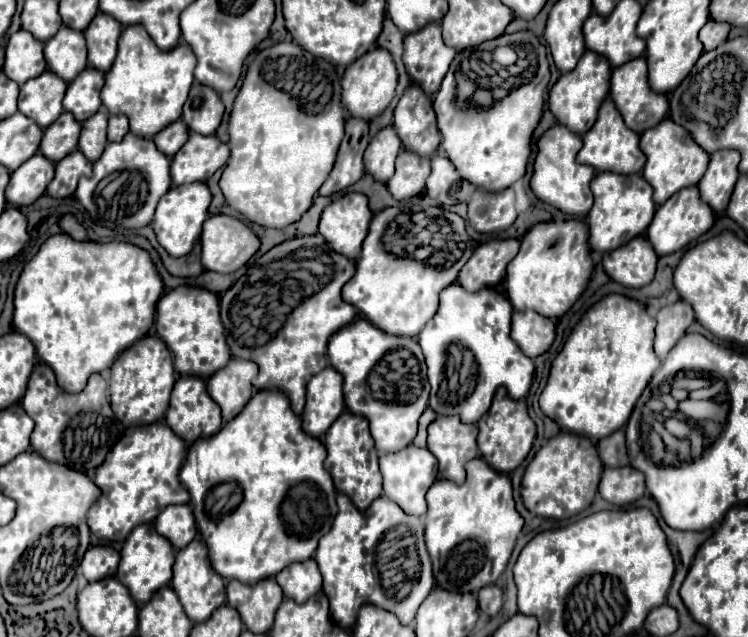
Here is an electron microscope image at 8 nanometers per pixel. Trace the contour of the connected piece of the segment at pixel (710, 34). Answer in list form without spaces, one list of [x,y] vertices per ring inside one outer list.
[[[708,20],[700,30],[700,40],[704,44],[704,50],[706,52],[714,50],[718,44],[722,44],[728,38],[728,32],[730,32],[730,24]]]

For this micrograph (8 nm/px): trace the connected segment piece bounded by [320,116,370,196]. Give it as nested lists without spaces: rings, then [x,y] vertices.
[[[350,116],[346,120],[346,134],[344,134],[344,140],[340,144],[336,164],[334,164],[328,180],[320,188],[322,196],[330,196],[338,190],[348,188],[356,180],[360,180],[360,176],[364,174],[362,156],[364,156],[368,142],[370,142],[368,122],[362,118]]]

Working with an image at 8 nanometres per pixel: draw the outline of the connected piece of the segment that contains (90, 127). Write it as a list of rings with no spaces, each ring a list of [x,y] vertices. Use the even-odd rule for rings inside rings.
[[[104,110],[96,112],[90,116],[90,120],[82,122],[82,132],[78,140],[78,150],[90,160],[98,160],[100,154],[104,152],[108,140],[106,140],[106,124],[108,124],[108,114]]]

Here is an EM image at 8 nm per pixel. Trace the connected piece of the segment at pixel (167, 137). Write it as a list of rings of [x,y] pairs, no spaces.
[[[176,120],[158,132],[154,136],[154,142],[158,144],[160,152],[166,152],[166,156],[172,158],[174,152],[178,152],[178,148],[182,148],[182,144],[186,142],[186,136],[188,136],[186,124],[182,120]]]

